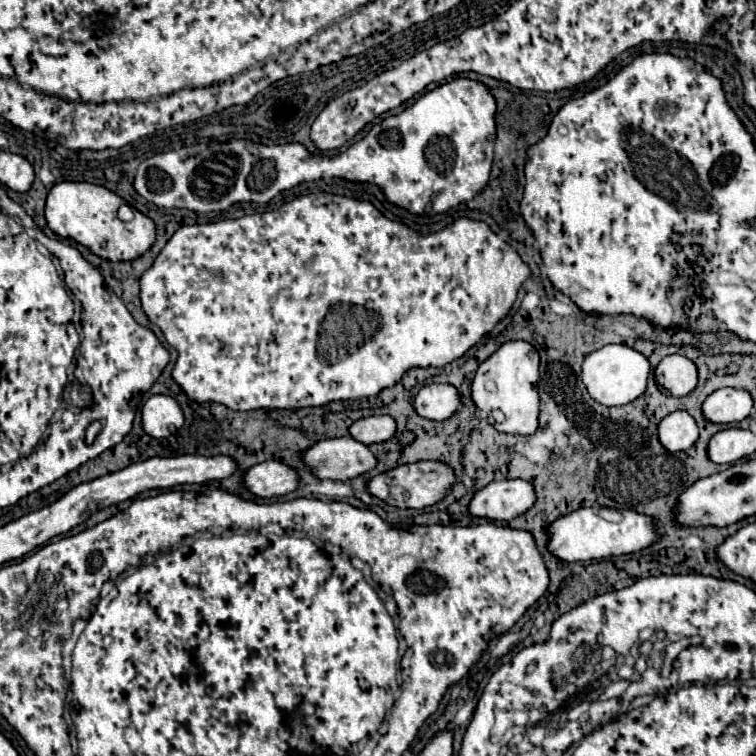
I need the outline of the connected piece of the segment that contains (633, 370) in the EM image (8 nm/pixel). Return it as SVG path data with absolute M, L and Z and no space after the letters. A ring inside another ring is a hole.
M605 345L591 355L585 357L583 361L583 383L589 391L589 395L601 403L601 405L627 405L641 397L647 387L651 365L647 357L629 345Z

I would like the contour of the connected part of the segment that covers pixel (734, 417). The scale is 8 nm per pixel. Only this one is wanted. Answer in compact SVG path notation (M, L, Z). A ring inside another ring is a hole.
M717 389L703 403L705 419L713 423L739 423L749 417L753 409L751 393L745 389Z

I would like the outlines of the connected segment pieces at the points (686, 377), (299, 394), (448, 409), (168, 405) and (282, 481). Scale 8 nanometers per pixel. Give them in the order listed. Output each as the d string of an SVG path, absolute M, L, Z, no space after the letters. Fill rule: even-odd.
M667 355L655 369L655 381L665 395L683 397L697 385L697 367L685 355Z
M311 193L297 197L275 211L243 215L239 219L225 219L205 225L183 225L179 227L167 245L159 251L153 265L141 275L141 307L143 313L155 323L167 343L177 349L179 357L173 367L173 379L179 387L195 401L221 403L233 411L251 411L251 409L301 409L301 407L323 407L331 401L361 399L373 397L379 391L393 387L411 367L445 367L447 363L465 355L475 343L479 343L493 327L507 317L511 311L519 287L531 275L529 265L519 257L519 253L497 237L487 223L475 221L469 217L459 217L445 229L421 235L411 231L399 221L387 219L379 213L373 203L353 197L343 197L335 193ZM373 313L381 319L381 327L373 323Z
M433 383L423 387L415 397L417 415L431 421L447 421L463 407L461 395L453 385Z
M153 395L143 405L143 429L155 439L173 435L183 425L183 413L177 401L169 395Z
M265 461L245 473L245 485L259 497L287 495L299 487L297 469L281 461Z

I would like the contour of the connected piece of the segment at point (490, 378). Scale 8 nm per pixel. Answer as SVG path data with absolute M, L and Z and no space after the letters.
M525 341L503 343L487 361L483 361L473 379L471 391L475 405L487 413L489 423L511 435L531 435L539 427L539 351Z

